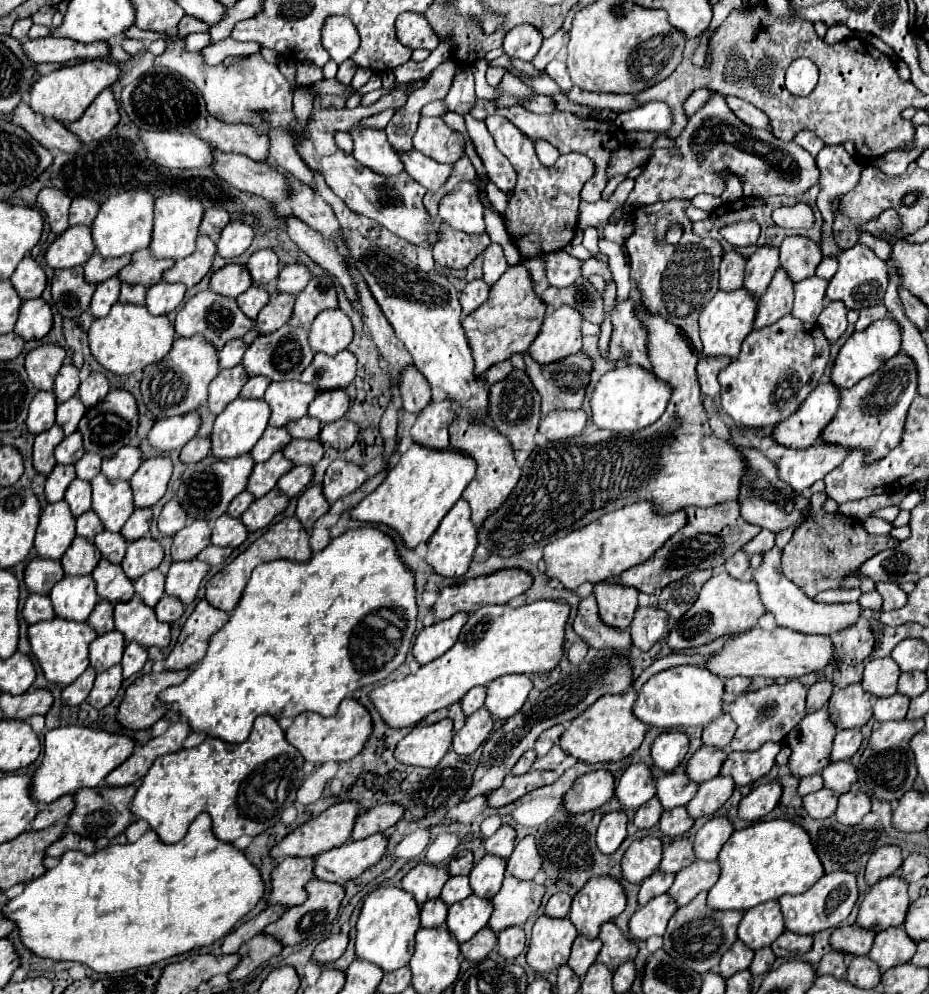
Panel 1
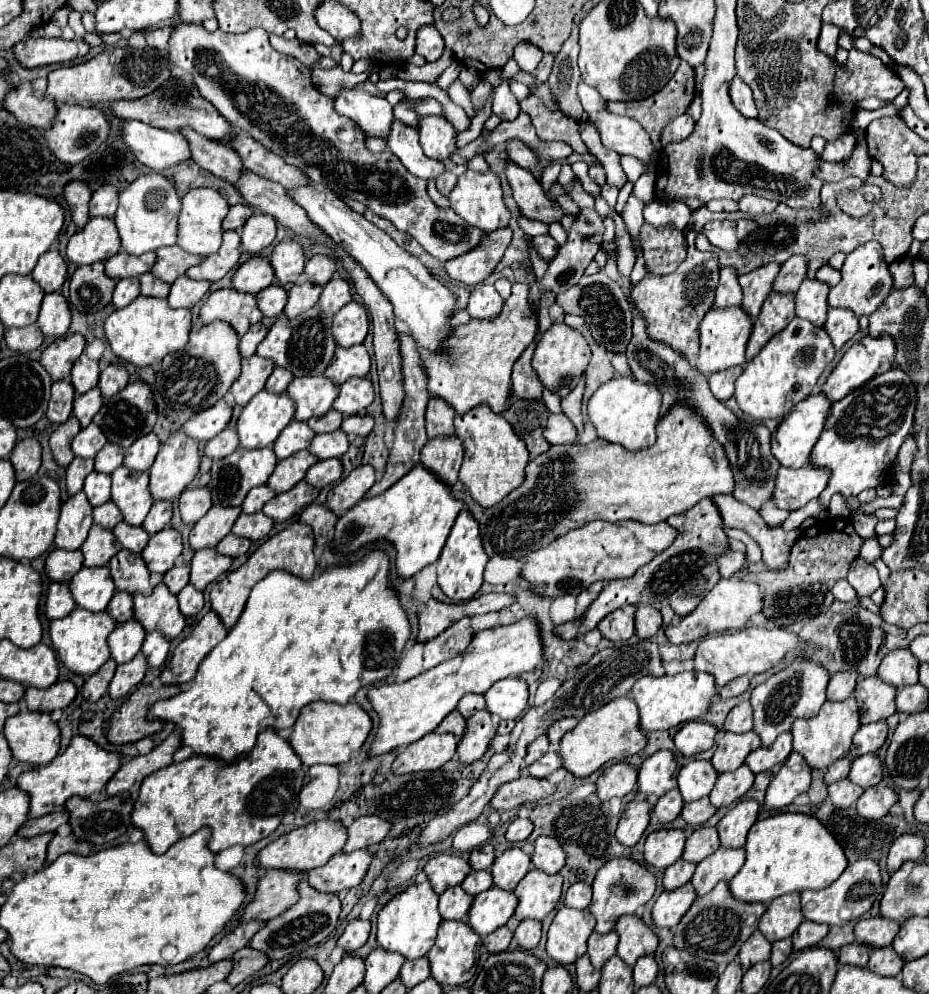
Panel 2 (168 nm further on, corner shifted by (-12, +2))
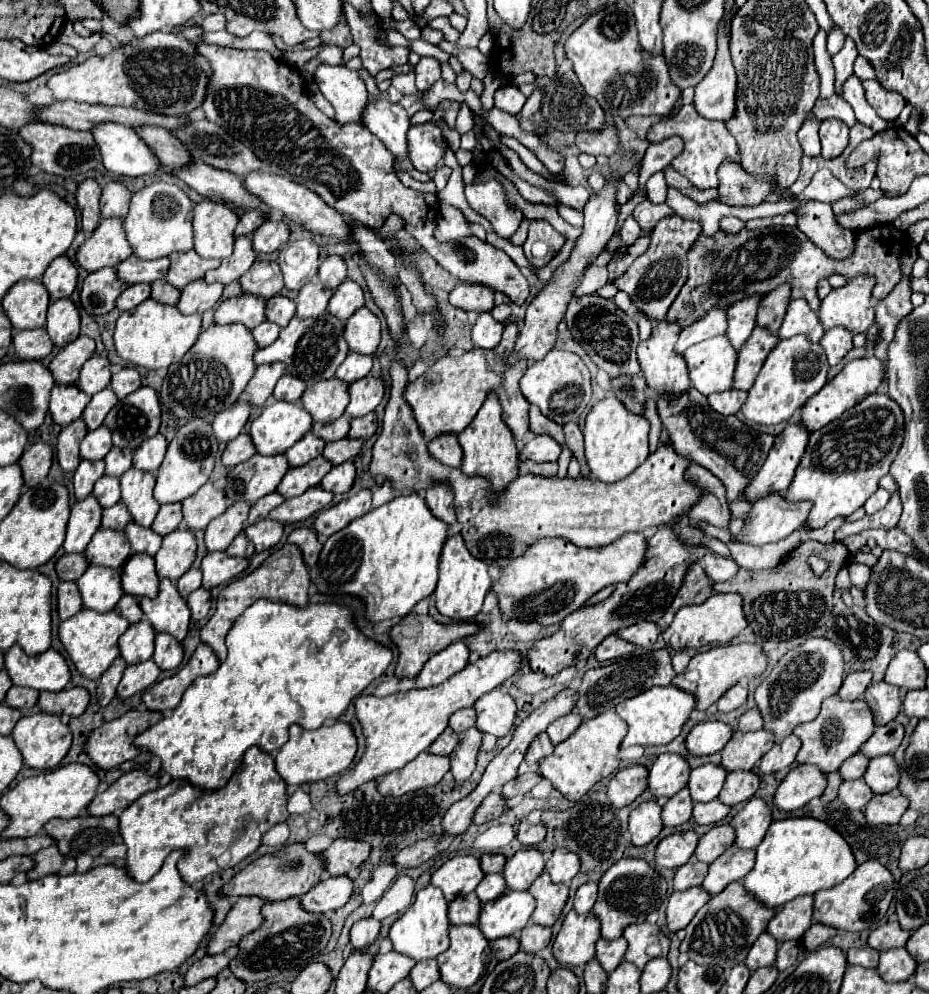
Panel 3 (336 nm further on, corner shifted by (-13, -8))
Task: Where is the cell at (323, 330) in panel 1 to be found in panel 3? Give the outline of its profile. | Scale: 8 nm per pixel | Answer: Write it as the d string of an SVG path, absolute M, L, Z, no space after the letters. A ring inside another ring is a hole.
M359 308L345 324L345 340L349 350L375 354L381 340L381 322L369 308Z

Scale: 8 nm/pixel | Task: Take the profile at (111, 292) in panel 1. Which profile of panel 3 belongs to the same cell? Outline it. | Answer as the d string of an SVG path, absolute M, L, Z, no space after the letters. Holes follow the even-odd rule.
M133 284L127 286L119 298L117 298L117 308L119 310L133 310L135 306L139 306L143 300L147 300L151 296L151 284Z

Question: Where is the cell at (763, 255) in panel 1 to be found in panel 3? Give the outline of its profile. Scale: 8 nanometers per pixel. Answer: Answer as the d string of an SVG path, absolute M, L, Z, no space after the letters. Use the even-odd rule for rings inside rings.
M751 296L751 298L745 298L741 302L735 302L727 310L727 314L729 314L727 338L735 350L739 350L745 344L745 340L749 338L749 334L755 328L755 316L757 316L757 308L759 308L759 300L761 300L761 296Z

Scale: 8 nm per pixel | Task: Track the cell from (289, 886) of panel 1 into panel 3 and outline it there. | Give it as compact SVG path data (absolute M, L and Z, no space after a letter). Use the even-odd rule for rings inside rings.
M255 896L235 898L227 918L215 930L215 934L211 936L211 940L207 944L207 954L209 956L221 954L225 948L237 946L239 940L245 934L259 928L261 922L263 922L263 916L261 916L261 906L263 904L265 902L261 898L255 898Z

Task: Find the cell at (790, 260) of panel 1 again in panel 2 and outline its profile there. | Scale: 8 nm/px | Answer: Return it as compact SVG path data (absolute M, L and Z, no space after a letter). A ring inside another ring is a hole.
M790 256L790 260L782 264L782 270L774 280L774 290L796 292L796 288L800 288L806 276L808 276L808 264L804 264L804 256Z

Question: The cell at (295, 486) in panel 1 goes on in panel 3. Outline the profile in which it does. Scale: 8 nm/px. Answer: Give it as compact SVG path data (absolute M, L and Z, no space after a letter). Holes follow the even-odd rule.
M349 460L345 464L333 466L333 470L323 478L321 488L329 490L333 494L345 494L351 490L353 480L355 480L355 464L353 464L353 460Z

